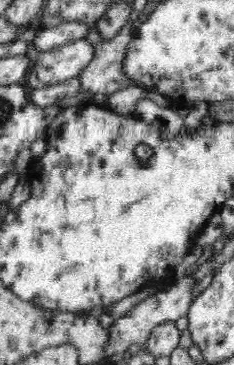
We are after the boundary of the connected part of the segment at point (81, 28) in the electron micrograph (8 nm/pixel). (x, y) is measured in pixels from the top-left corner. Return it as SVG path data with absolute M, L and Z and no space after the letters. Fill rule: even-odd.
M65 21L51 28L38 29L30 37L32 46L39 53L43 53L74 41L86 39L86 36L90 34L90 28L95 24Z

